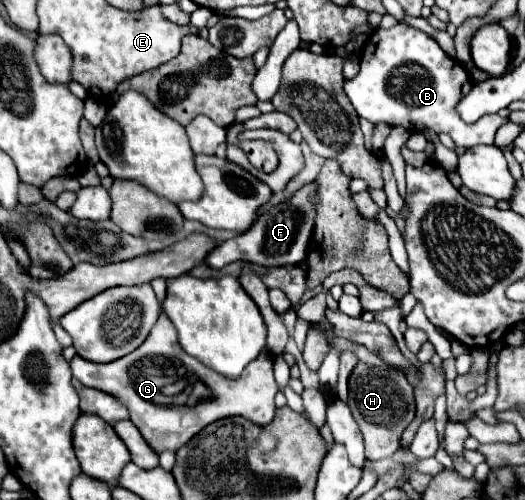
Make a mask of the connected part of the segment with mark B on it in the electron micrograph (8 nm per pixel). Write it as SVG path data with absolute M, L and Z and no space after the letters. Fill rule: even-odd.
M398 24L398 34L392 30L376 30L362 50L360 72L344 82L344 92L350 98L360 118L372 124L386 122L408 130L430 128L436 134L450 134L456 146L472 148L478 144L494 144L494 134L508 118L486 114L476 124L466 124L456 114L456 102L472 90L472 82L462 64L448 58L438 42L428 34Z

